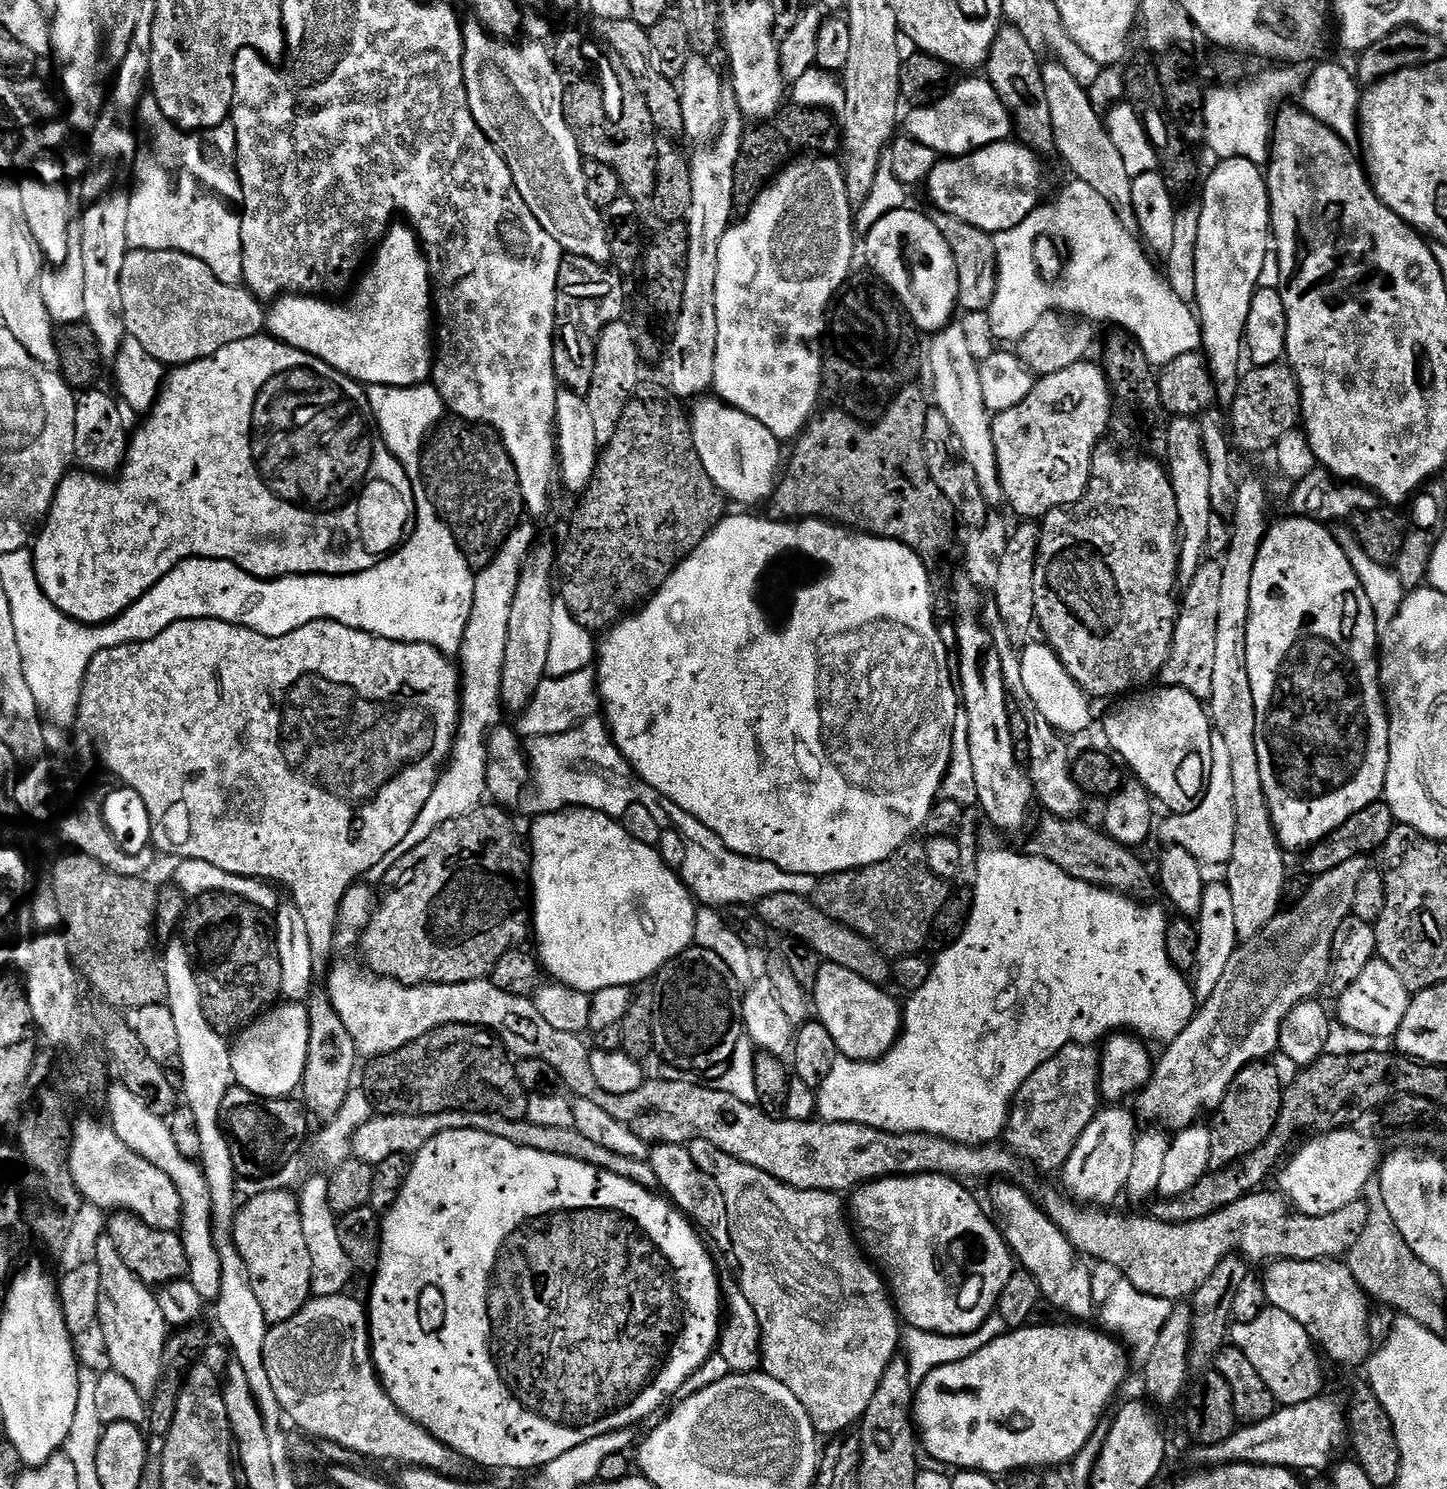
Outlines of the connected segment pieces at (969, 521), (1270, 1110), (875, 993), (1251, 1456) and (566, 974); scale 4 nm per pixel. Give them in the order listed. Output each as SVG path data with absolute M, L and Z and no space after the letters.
M932 410L928 413L926 422L926 434L924 435L924 453L928 459L930 478L942 490L942 494L950 502L950 506L956 512L956 519L961 525L980 530L987 524L990 517L990 505L982 494L982 486L978 484L978 474L974 472L974 466L964 457L962 442L943 413Z
M1255 1062L1242 1069L1229 1086L1224 1101L1215 1109L1216 1116L1210 1121L1212 1133L1210 1134L1210 1154L1212 1164L1227 1166L1235 1164L1246 1158L1258 1146L1270 1138L1270 1130L1278 1122L1278 1114L1282 1106L1285 1085L1280 1084L1280 1072L1272 1062Z
M824 962L812 989L812 1004L819 1020L830 1031L837 1051L847 1060L870 1061L883 1057L899 1040L903 1009L877 984L866 982L854 970Z
M1321 1394L1312 1400L1302 1402L1301 1404L1290 1404L1277 1407L1276 1412L1270 1414L1270 1418L1266 1418L1257 1424L1246 1424L1237 1427L1236 1431L1230 1434L1230 1438L1226 1438L1226 1442L1193 1447L1192 1460L1196 1463L1196 1466L1265 1464L1271 1468L1290 1468L1293 1470L1324 1467L1327 1469L1329 1465L1333 1463L1332 1455L1334 1455L1343 1444L1345 1447L1350 1433L1348 1430L1345 1409L1343 1407L1339 1408L1334 1401L1327 1400L1326 1396L1327 1395Z
M571 807L565 808L563 812L544 812L532 824L530 855L532 857L530 878L534 883L534 940L536 936L537 944L535 947L538 949L538 959L543 971L547 975L549 972L552 975L549 977L555 983L565 984L574 990L582 990L589 994L606 990L606 986L622 986L623 988L639 986L651 981L656 973L661 968L665 968L675 956L681 956L687 948L693 947L697 901L679 875L663 861L657 849L632 837L619 819L590 808Z

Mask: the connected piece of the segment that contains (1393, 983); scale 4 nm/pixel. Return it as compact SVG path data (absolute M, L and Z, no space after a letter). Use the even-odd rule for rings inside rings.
M1379 958L1372 960L1358 978L1343 992L1338 998L1340 1004L1336 1012L1340 1015L1340 1020L1352 1032L1357 1032L1360 1036L1377 1036L1384 1040L1395 1037L1396 1032L1402 1026L1402 1018L1406 1018L1410 993L1406 986L1402 986L1402 978L1398 978L1398 973L1390 970L1386 962Z

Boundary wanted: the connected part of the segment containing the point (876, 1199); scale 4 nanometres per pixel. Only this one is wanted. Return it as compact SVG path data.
M923 1172L917 1176L883 1176L881 1180L871 1180L868 1184L860 1185L851 1193L850 1220L858 1233L859 1243L862 1245L863 1251L874 1261L875 1267L882 1273L883 1279L894 1297L894 1307L899 1319L909 1329L917 1328L923 1332L937 1332L943 1336L961 1336L977 1332L982 1326L982 1322L986 1322L986 1318L997 1311L999 1296L1006 1289L1006 1284L1010 1281L1014 1271L1012 1249L1008 1247L995 1220L987 1211L984 1213L980 1209L979 1202L964 1188L967 1187L951 1176L939 1176L937 1172Z

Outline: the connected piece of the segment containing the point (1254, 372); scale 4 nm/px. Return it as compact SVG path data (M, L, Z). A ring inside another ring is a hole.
M1281 362L1261 368L1252 366L1249 369L1249 372L1247 369L1241 375L1236 401L1230 406L1230 440L1237 449L1240 447L1244 452L1271 453L1282 434L1293 431L1301 419L1300 387L1296 375L1287 363Z

